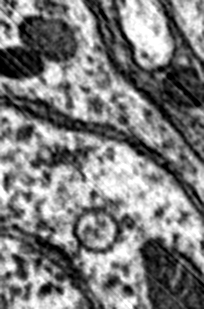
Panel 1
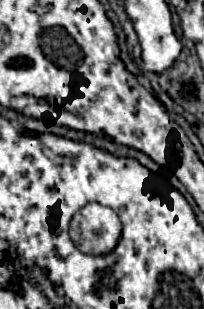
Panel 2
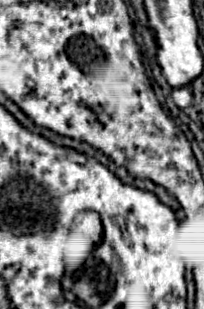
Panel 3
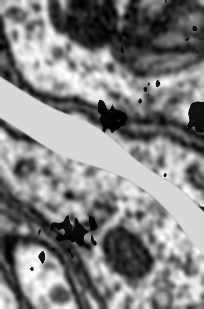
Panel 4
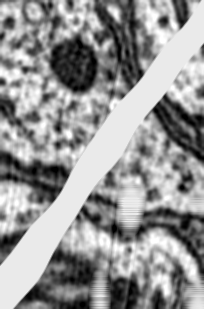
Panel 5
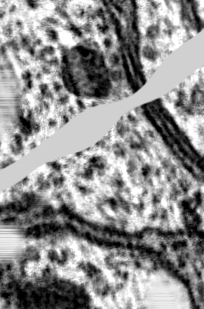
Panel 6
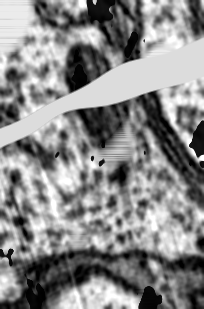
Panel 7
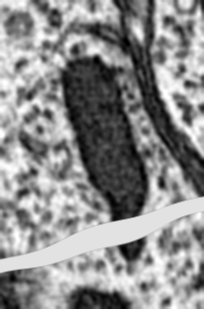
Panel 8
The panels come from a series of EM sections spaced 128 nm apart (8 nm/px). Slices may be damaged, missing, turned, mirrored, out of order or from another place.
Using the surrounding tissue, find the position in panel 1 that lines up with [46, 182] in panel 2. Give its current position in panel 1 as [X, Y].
[45, 184]

